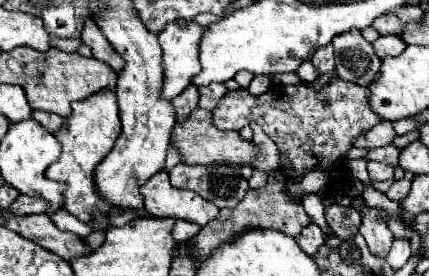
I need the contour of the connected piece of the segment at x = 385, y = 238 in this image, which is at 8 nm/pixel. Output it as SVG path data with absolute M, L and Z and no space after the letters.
M364 208L362 210L362 224L360 224L360 234L364 236L370 252L378 258L386 258L388 250L392 246L392 232L386 226L380 208Z

